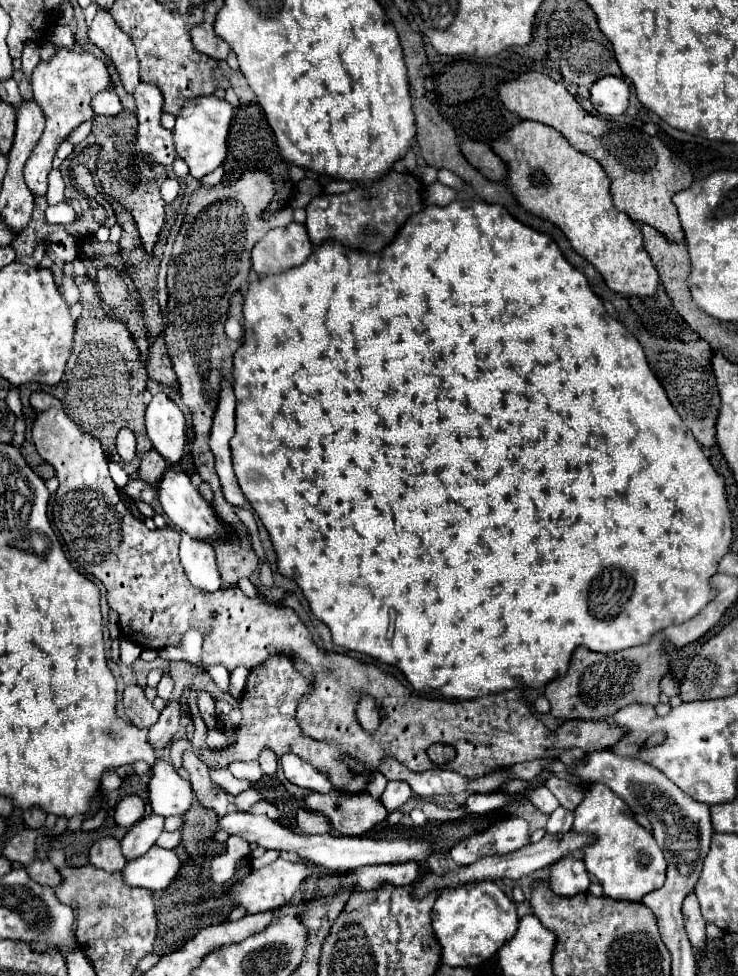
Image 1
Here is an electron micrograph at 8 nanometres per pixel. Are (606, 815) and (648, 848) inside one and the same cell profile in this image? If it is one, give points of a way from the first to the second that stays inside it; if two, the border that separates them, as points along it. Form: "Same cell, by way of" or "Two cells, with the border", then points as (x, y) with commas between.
Same cell, by way of (645, 840)

